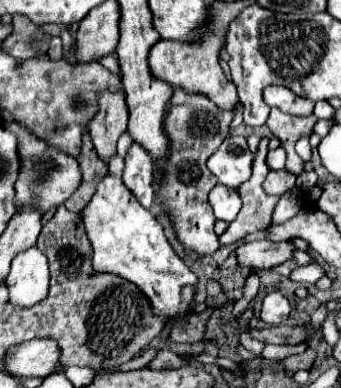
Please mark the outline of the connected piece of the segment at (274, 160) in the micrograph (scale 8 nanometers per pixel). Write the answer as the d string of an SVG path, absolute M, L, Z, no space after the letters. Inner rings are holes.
M282 147L268 151L268 165L270 165L270 169L284 169L284 161L286 161L286 151Z

